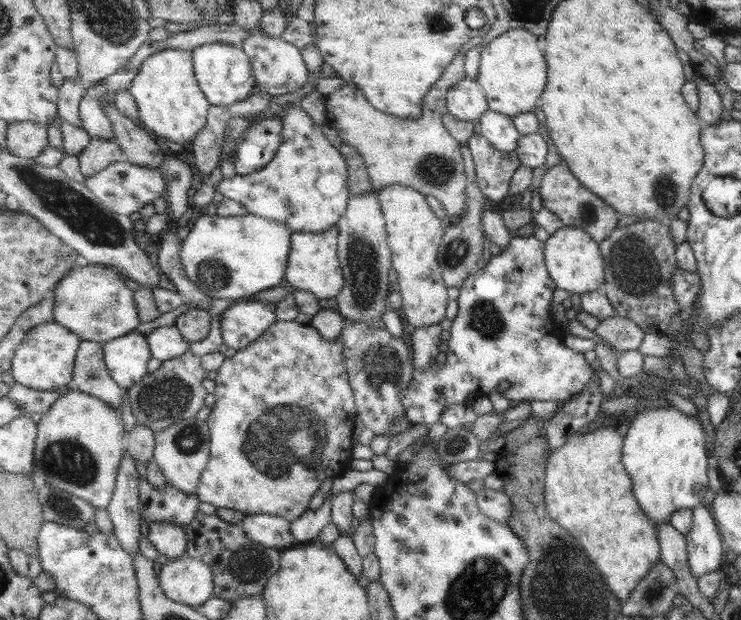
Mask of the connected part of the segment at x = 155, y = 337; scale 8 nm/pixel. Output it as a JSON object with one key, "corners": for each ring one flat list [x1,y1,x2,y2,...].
{"corners":[[176,324,158,327,148,335,152,346,153,358,164,362,182,358,191,351,191,343,183,336]]}

